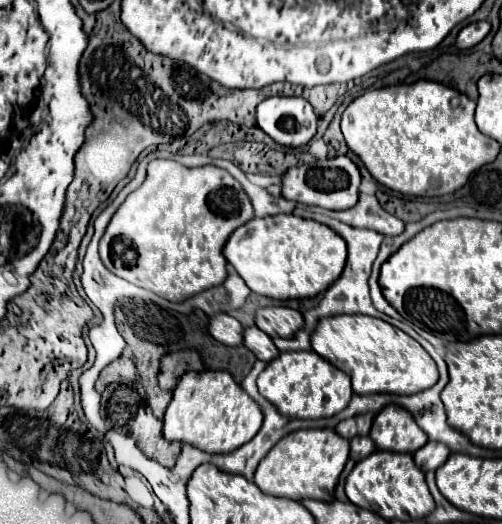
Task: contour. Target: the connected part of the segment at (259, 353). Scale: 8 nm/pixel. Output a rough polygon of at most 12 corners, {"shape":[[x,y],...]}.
{"shape":[[247,327],[243,345],[259,361],[269,363],[279,355],[271,337],[261,329]]}

